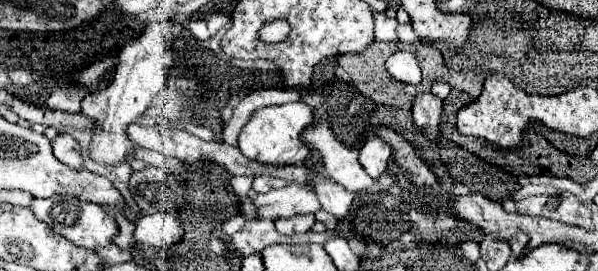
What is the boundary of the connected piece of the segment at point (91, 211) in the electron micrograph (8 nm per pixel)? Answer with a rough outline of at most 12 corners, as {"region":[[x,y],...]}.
{"region":[[71,195],[31,211],[71,243],[97,249],[119,231],[99,205]]}

